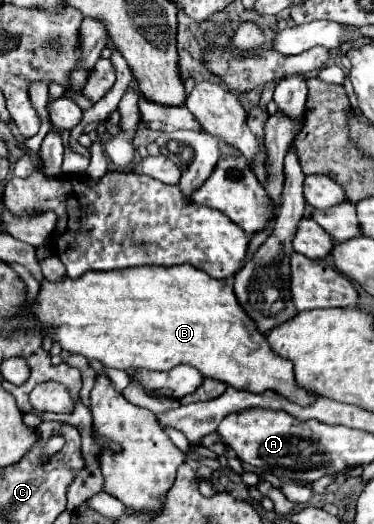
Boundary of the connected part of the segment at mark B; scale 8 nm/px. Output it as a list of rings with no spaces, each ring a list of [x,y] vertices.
[[[139,265],[121,271],[89,271],[79,281],[43,281],[39,301],[33,305],[33,313],[41,321],[43,333],[51,335],[53,341],[59,341],[65,351],[85,355],[87,359],[99,359],[105,367],[123,371],[135,367],[149,371],[171,371],[177,365],[191,365],[205,377],[217,379],[229,387],[255,393],[269,389],[301,407],[315,403],[315,393],[295,383],[293,363],[279,357],[271,349],[267,337],[237,303],[231,281],[211,279],[205,271],[199,271],[191,265]]]

